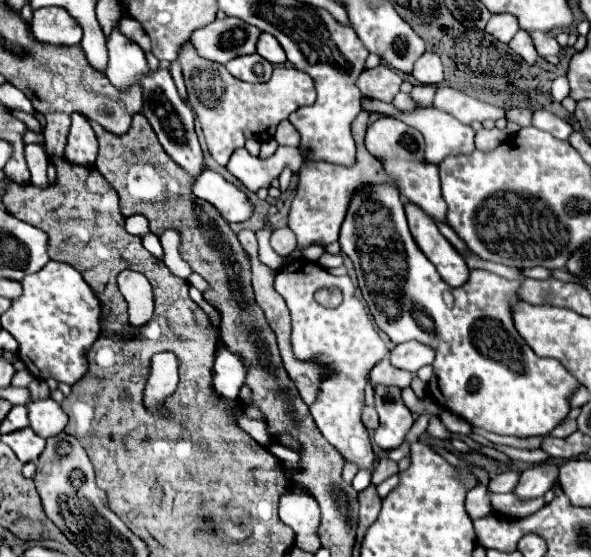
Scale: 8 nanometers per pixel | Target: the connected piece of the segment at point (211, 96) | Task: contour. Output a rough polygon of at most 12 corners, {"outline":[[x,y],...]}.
{"outline":[[202,58],[178,62],[208,150],[226,166],[316,100],[312,78],[276,66],[248,84]]}

